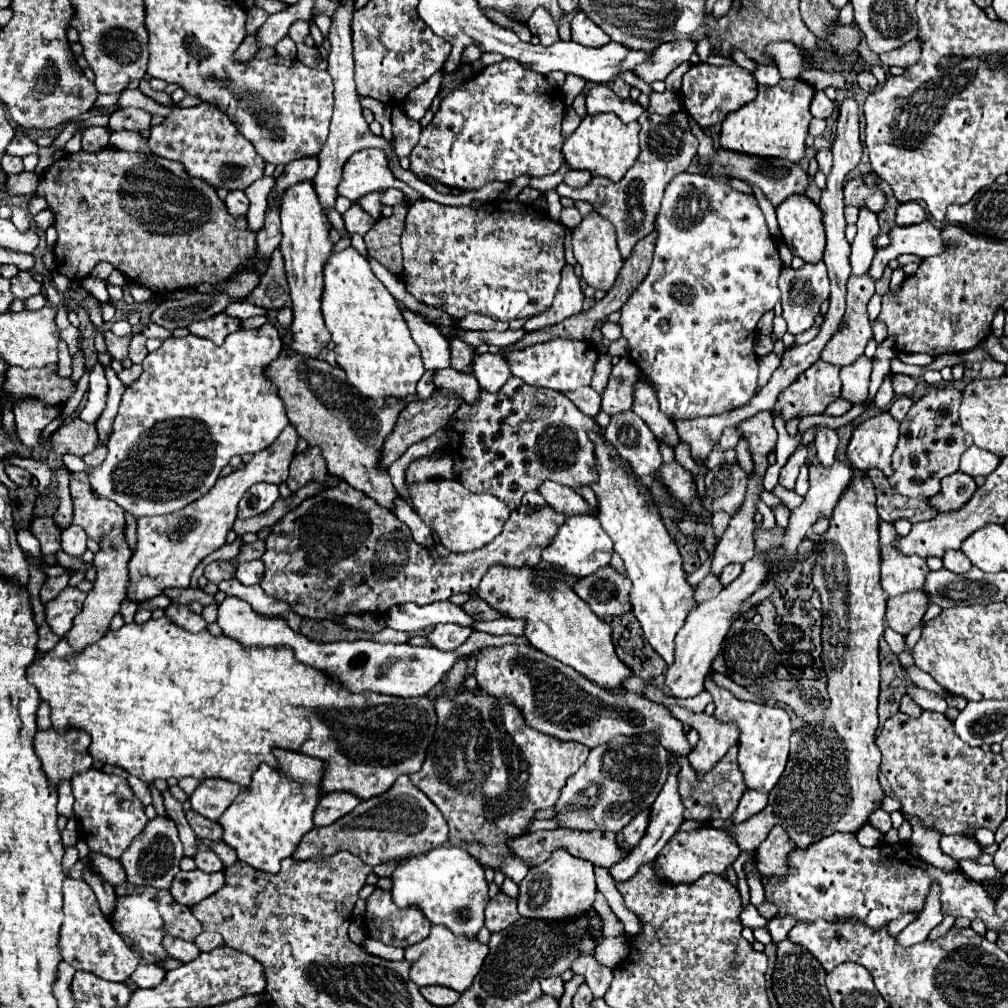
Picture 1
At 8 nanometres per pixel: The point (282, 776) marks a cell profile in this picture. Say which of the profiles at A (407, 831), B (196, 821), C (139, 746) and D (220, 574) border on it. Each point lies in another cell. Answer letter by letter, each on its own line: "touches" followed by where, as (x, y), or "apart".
A: touches (300, 840)
B: touches (223, 830)
C: touches (290, 750)
D: apart

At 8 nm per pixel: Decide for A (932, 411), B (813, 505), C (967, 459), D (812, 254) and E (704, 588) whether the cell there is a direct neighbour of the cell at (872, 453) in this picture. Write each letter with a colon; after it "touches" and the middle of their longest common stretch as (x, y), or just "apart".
A: touches (894, 450)
B: touches (851, 465)
C: apart
D: apart
E: apart

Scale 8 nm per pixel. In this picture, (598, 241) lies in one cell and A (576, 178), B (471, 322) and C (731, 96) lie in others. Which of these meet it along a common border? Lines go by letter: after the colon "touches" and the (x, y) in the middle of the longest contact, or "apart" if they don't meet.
A: apart
B: apart
C: apart

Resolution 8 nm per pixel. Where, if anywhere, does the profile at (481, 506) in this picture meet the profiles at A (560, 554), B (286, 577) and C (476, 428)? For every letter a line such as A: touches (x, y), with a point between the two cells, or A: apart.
A: apart
B: touches (476, 549)
C: touches (484, 492)

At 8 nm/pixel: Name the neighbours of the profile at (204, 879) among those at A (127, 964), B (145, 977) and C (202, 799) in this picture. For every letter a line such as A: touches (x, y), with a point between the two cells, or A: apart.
A: apart
B: apart
C: apart

